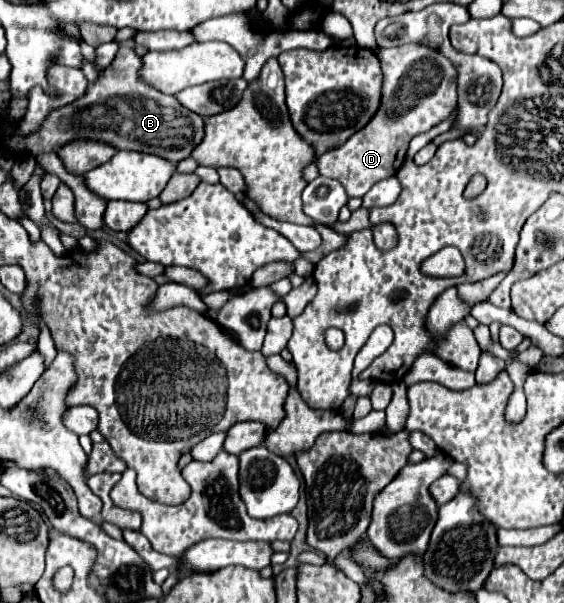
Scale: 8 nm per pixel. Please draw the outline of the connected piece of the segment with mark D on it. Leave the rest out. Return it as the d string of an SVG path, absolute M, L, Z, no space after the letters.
M422 44L378 48L374 54L384 74L380 108L346 144L322 154L318 160L320 174L338 180L350 198L362 198L376 182L394 176L406 160L410 140L444 122L456 110L456 70L442 54Z

